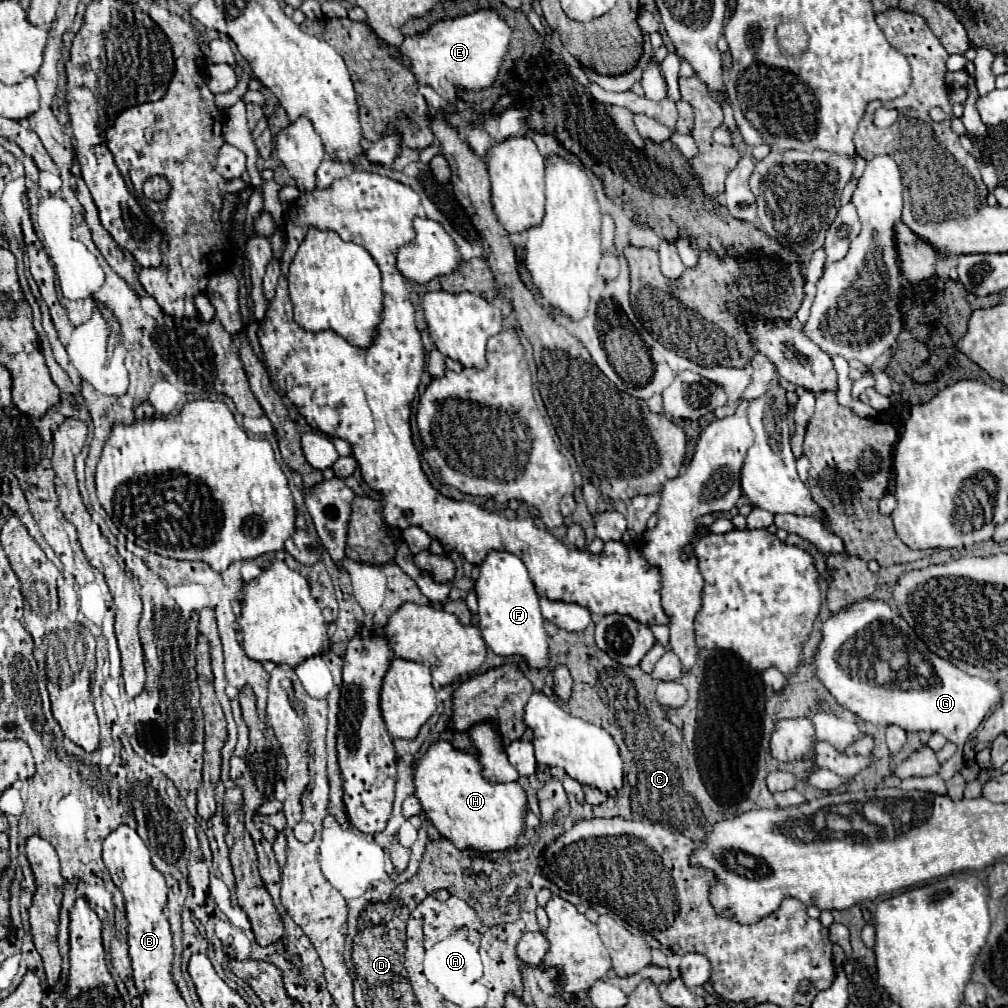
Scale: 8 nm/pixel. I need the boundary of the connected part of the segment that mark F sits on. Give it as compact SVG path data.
M493 551L487 555L483 565L479 567L479 579L475 583L475 593L479 599L479 629L485 645L499 657L521 657L529 669L545 669L549 667L549 635L543 627L543 615L539 609L539 597L529 579L529 573L523 561L507 551Z

